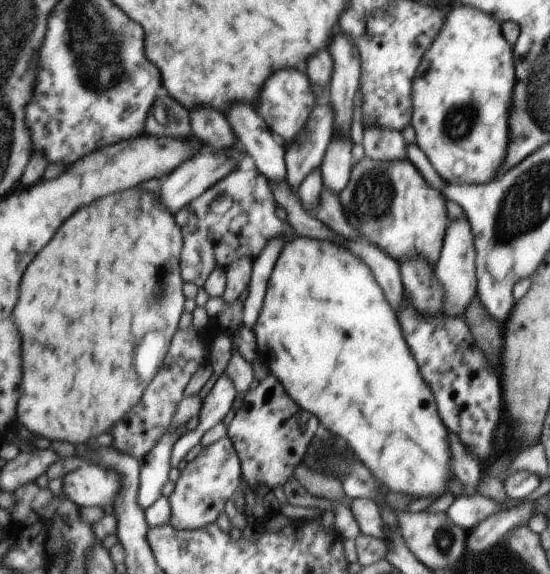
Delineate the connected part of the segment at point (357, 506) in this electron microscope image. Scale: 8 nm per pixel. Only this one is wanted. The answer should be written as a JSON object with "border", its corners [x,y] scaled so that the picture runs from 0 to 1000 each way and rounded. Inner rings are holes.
{"border":[[[644,868],[636,873],[633,885],[644,901],[644,908],[647,908],[647,915],[651,915],[653,929],[691,937],[700,943],[704,953],[696,908],[680,873]]]}

